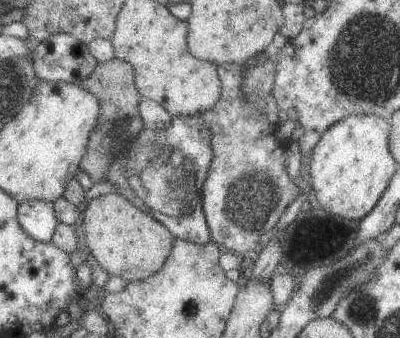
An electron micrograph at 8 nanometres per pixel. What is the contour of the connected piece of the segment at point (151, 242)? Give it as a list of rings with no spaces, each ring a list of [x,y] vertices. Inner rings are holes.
[[[119,193],[91,200],[84,213],[82,228],[93,262],[109,275],[126,278],[128,283],[146,281],[162,270],[176,241],[168,227]]]

